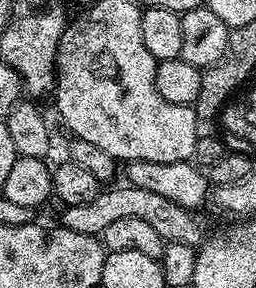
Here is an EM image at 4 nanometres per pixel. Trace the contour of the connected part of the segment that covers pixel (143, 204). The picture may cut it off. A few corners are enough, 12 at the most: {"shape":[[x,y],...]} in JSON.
{"shape":[[121,183],[62,208],[60,224],[100,238],[118,219],[143,219],[166,242],[202,244],[179,203]]}

